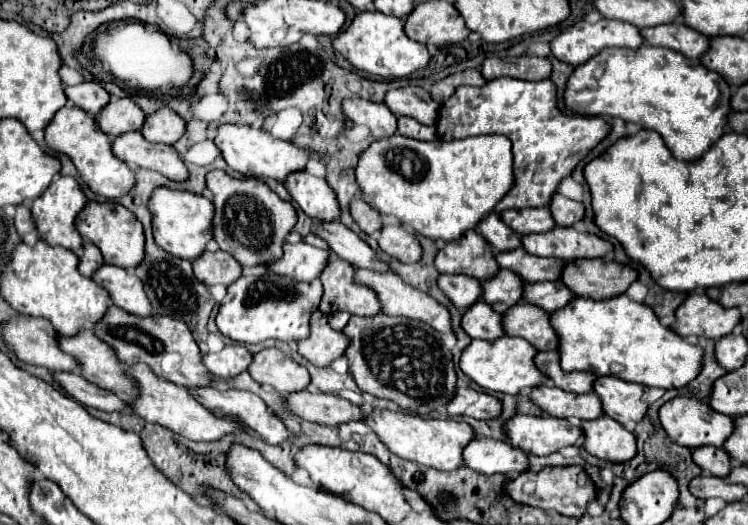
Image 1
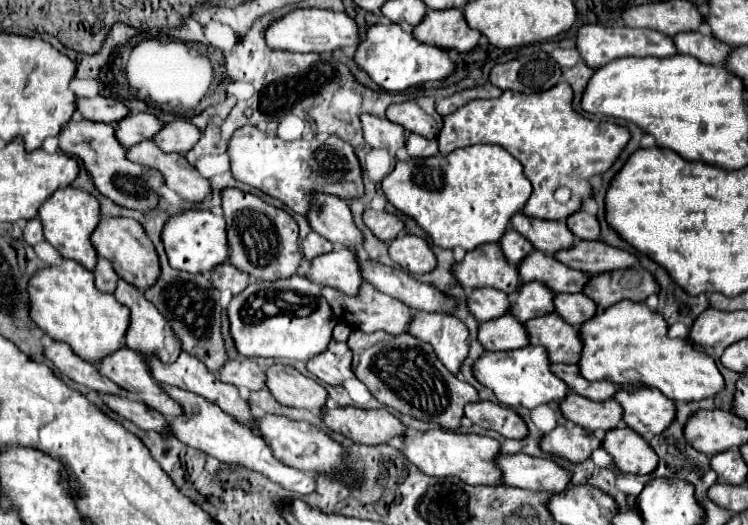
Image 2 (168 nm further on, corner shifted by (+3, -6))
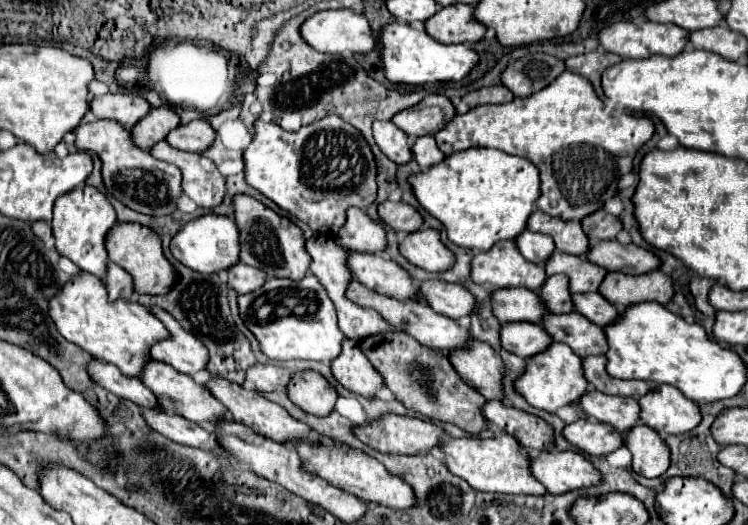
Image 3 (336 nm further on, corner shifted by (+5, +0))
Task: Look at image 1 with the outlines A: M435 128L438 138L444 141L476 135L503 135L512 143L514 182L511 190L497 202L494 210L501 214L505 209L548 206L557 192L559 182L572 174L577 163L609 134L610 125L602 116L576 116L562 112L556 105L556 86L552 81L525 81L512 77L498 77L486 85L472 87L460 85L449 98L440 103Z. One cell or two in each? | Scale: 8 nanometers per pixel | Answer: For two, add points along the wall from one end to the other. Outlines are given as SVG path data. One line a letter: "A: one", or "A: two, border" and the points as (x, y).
A: one

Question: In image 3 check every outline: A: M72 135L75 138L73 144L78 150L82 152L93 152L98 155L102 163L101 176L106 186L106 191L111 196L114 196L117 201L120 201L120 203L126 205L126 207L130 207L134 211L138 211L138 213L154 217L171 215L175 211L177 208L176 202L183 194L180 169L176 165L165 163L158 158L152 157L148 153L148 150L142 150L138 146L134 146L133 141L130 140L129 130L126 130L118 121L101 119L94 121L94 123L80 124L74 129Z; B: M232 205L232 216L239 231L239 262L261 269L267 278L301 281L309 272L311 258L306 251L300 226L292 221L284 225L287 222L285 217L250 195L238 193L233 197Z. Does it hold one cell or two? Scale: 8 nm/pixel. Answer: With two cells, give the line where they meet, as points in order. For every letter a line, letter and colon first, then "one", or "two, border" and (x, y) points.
A: one
B: one

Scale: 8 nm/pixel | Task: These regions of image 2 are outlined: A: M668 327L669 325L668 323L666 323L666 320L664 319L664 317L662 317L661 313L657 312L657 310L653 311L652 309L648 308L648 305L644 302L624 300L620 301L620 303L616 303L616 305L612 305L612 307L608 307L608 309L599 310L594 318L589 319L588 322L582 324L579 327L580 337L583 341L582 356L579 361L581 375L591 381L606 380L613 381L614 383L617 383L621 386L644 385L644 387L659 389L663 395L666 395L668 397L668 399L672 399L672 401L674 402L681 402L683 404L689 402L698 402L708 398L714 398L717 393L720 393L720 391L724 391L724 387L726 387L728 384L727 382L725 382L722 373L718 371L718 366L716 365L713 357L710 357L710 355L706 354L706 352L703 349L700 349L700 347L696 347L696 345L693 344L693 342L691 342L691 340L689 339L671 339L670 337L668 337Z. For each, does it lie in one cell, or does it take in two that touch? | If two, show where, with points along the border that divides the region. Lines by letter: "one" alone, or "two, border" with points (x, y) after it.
A: one

